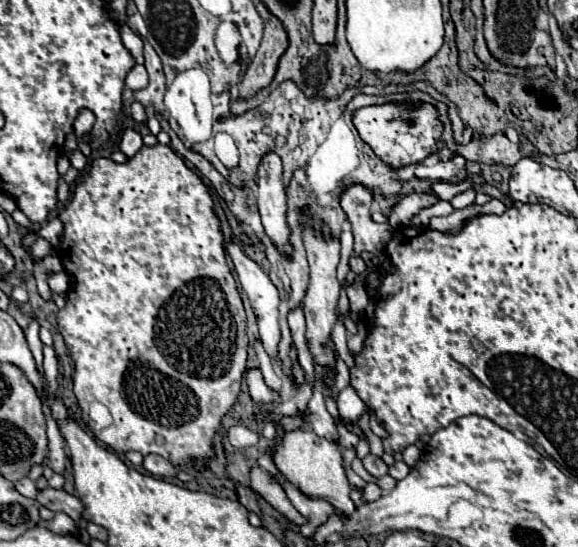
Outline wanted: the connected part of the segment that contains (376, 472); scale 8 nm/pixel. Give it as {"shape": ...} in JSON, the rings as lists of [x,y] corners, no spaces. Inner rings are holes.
{"shape":[[[367,454],[363,458],[363,466],[373,478],[381,478],[381,476],[385,476],[389,472],[389,468],[383,464],[383,460],[377,458],[377,456],[371,456],[371,454]]]}

